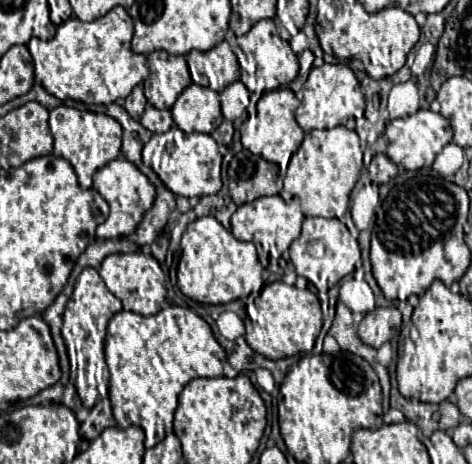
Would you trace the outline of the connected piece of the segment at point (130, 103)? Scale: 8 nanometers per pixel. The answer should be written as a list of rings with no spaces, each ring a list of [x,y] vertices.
[[[136,86],[136,88],[128,94],[128,98],[124,100],[124,108],[126,108],[126,112],[128,112],[134,120],[140,120],[142,112],[144,112],[144,108],[146,108],[146,96],[144,96],[144,92],[142,92],[142,86]]]

